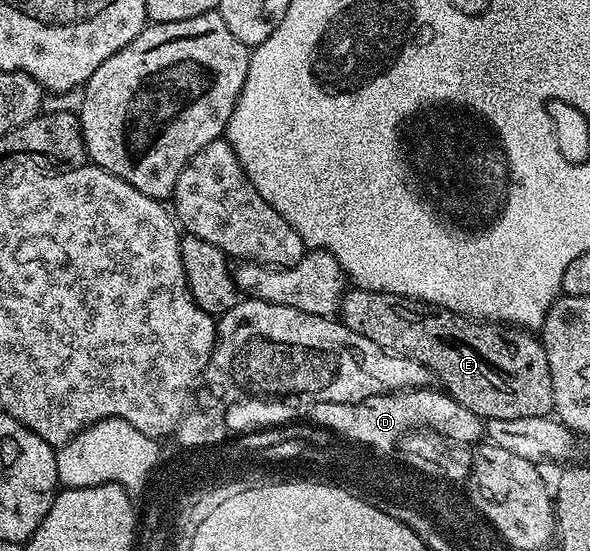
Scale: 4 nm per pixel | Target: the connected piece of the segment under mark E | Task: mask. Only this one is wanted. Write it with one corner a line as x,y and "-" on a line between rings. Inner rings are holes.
358,287
345,291
340,300
338,319
347,328
354,330
354,334
370,338
370,342
384,351
405,356
426,366
438,381
439,387
476,416
488,420
534,418
547,416
553,411
554,390
550,362
546,362
546,350
541,337
531,331
511,324
473,320
470,316
459,316
457,312
438,308
435,304
424,304
421,300
411,300
398,294
371,292

